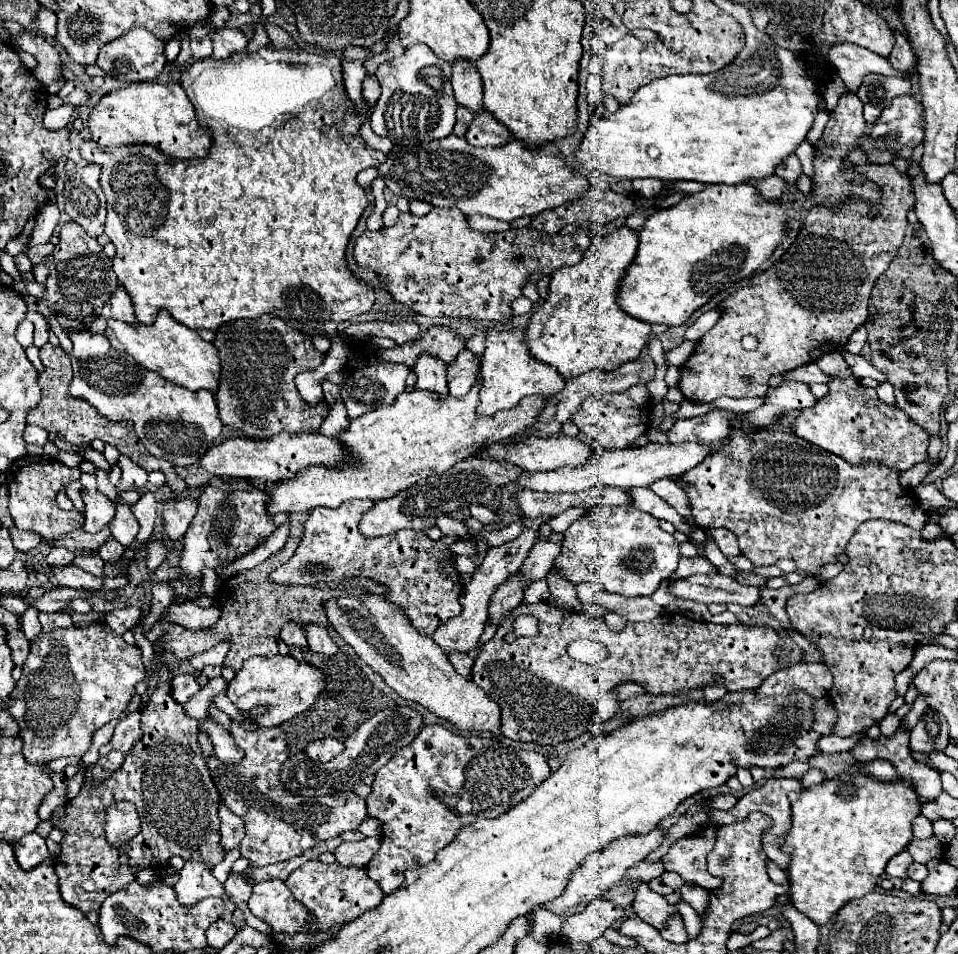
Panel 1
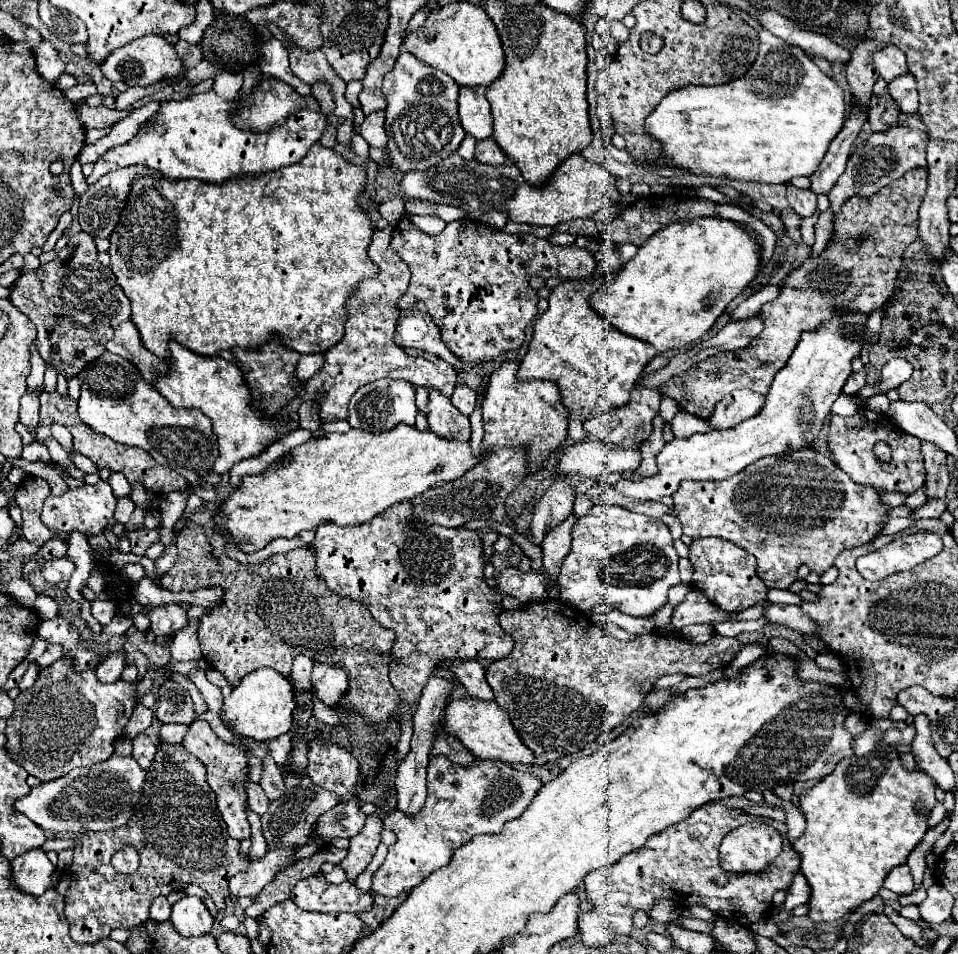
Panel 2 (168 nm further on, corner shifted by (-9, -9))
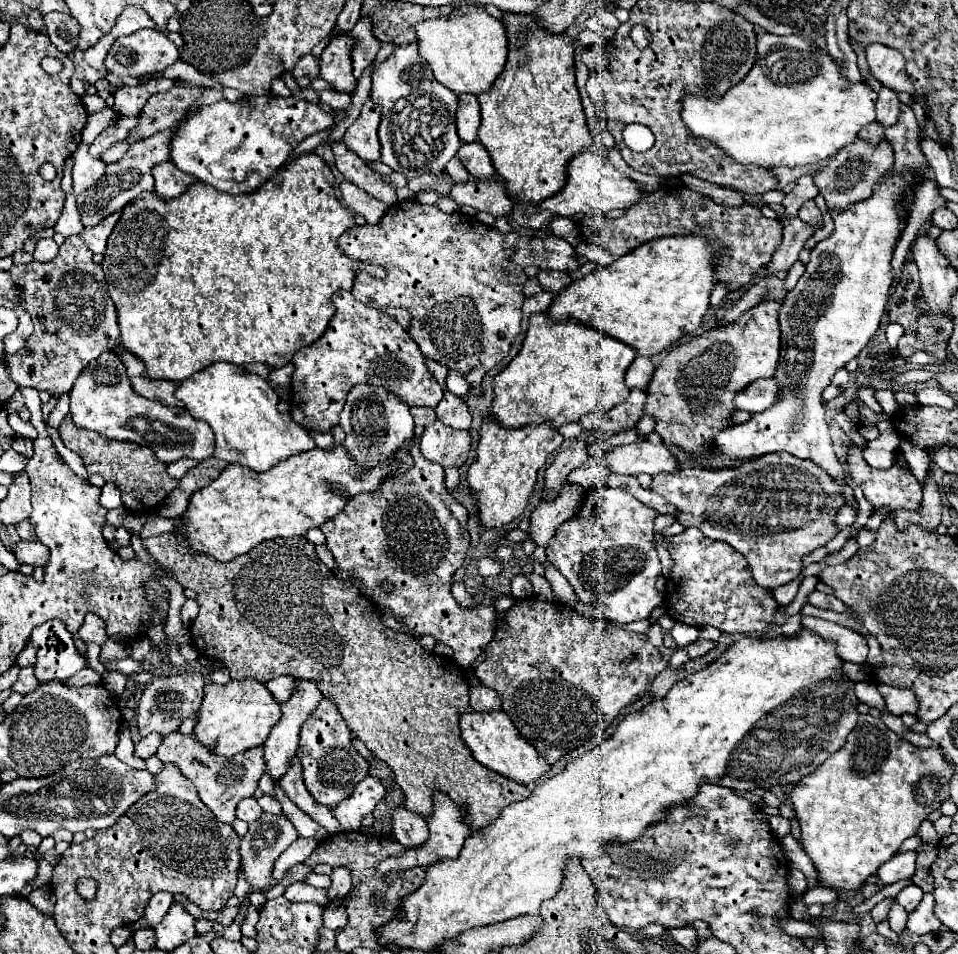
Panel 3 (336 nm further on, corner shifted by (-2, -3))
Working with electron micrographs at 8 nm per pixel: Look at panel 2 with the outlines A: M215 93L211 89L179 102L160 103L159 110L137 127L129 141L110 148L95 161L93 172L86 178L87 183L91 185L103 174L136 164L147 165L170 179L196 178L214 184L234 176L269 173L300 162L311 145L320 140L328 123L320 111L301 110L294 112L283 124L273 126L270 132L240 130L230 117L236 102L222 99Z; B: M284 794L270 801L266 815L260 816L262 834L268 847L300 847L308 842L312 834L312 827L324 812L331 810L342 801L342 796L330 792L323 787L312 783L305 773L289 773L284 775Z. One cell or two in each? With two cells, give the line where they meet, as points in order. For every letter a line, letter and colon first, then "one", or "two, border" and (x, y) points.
A: one
B: one

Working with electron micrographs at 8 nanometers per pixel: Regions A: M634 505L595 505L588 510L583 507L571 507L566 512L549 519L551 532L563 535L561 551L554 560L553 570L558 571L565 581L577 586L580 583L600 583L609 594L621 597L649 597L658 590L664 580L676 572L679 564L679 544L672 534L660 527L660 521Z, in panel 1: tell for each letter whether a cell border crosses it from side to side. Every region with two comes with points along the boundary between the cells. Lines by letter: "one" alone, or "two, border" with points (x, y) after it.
A: two, border (586, 511), (574, 520), (565, 529), (563, 534)

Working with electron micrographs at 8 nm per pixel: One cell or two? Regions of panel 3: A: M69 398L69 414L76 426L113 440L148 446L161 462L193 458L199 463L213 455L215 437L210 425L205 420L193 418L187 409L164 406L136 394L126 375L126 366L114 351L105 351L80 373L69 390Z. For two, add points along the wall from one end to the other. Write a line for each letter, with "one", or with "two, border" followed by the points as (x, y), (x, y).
A: one

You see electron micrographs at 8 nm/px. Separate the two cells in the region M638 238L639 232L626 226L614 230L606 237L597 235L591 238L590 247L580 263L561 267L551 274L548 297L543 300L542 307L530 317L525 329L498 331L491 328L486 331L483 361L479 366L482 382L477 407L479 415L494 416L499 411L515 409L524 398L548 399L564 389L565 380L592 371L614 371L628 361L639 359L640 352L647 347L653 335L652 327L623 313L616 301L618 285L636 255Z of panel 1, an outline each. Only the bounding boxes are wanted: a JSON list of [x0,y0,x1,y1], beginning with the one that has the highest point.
[[523,226,653,379],[479,328,565,416]]

